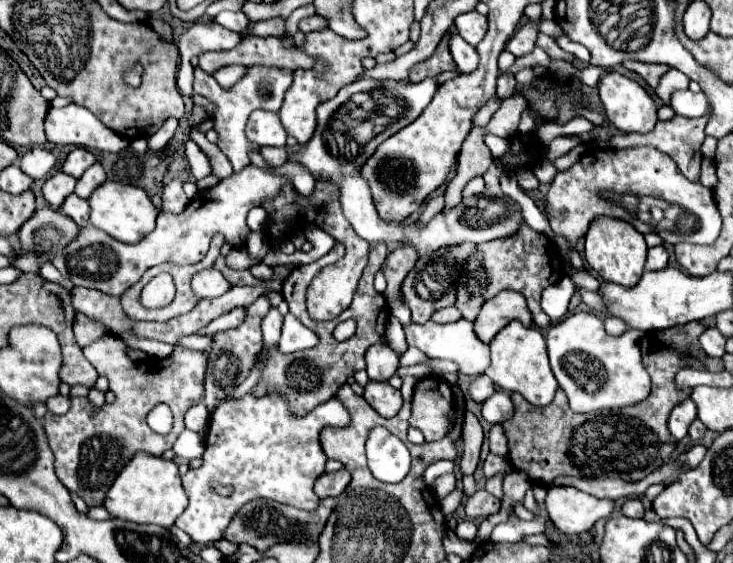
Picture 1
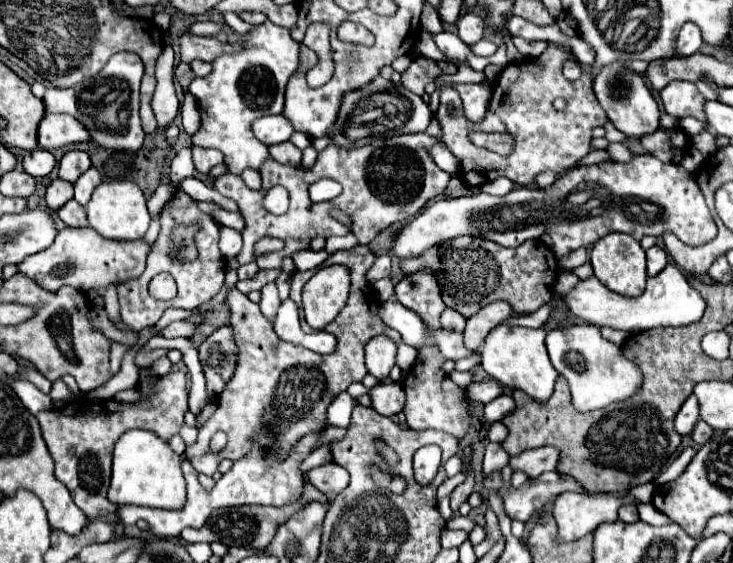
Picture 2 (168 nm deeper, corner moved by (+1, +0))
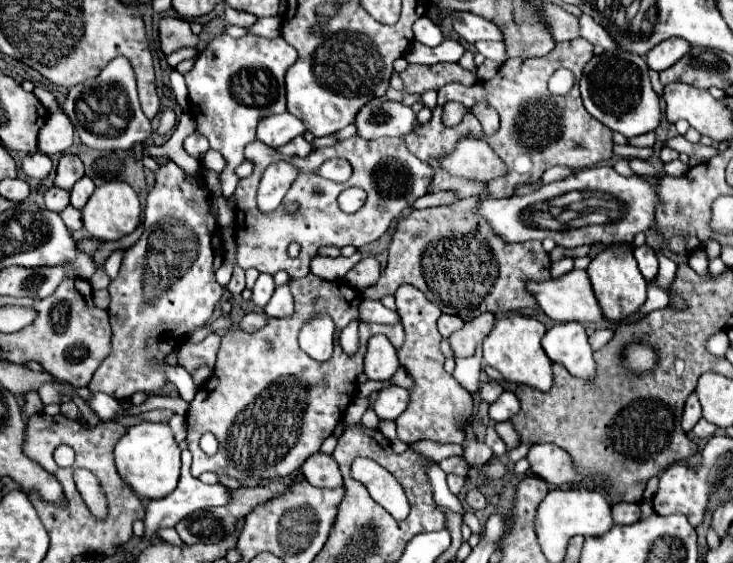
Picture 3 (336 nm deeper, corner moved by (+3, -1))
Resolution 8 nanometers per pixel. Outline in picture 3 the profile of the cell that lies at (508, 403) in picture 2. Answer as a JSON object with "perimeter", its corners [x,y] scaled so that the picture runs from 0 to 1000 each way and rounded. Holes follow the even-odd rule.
{"perimeter":[[[689,694],[670,723],[667,723],[667,741],[670,748],[681,751],[681,748],[694,748],[700,737],[708,734],[708,709],[703,705],[703,698]]]}

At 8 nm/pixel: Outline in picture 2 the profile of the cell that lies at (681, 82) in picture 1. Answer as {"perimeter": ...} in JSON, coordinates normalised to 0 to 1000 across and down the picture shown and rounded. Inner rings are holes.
{"perimeter":[[[918,142],[913,146],[902,163],[902,181],[907,188],[907,199],[924,210],[932,206],[948,206],[951,213],[959,213],[959,181],[962,174],[954,167],[945,146],[935,142]]]}

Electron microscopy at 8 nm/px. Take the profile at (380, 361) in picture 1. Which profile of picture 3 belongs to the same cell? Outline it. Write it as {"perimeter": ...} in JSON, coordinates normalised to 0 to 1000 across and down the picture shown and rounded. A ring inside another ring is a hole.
{"perimeter":[[[512,595],[503,602],[501,631],[498,631],[498,666],[512,677],[533,673],[544,655],[542,620],[523,595]]]}

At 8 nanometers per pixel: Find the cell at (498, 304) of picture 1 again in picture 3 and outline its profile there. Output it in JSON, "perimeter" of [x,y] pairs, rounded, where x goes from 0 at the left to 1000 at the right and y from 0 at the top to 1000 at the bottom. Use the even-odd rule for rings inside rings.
{"perimeter":[[[659,556],[659,560],[648,563],[645,570],[637,570],[626,588],[621,588],[613,599],[618,631],[621,634],[643,634],[648,627],[651,613],[656,609],[656,602],[662,602],[667,595],[673,577],[675,577],[675,567],[670,556]]]}

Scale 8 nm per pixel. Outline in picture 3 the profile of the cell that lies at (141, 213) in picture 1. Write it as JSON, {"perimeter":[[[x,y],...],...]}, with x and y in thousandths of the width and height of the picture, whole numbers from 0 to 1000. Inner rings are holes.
{"perimeter":[[[149,321],[127,339],[119,364],[111,371],[113,378],[113,403],[121,410],[121,417],[132,428],[160,428],[168,417],[176,417],[190,400],[192,382],[192,361],[187,343],[179,336],[171,321]]]}

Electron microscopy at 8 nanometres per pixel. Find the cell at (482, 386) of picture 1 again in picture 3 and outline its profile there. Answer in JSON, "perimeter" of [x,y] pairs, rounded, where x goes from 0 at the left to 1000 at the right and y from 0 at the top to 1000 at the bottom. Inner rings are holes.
{"perimeter":[[[664,677],[664,680],[659,680],[659,687],[656,687],[656,694],[653,694],[656,709],[662,709],[664,716],[673,716],[683,698],[686,698],[686,687],[683,687],[678,677]]]}

